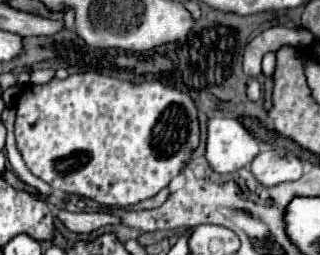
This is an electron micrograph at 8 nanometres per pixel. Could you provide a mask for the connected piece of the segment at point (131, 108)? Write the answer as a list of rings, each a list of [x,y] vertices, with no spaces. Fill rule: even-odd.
[[[82,72],[82,74],[70,74],[66,80],[52,78],[50,82],[40,84],[40,86],[28,84],[16,100],[16,146],[22,154],[22,160],[26,162],[28,170],[34,176],[38,176],[40,180],[48,182],[52,188],[68,192],[68,194],[112,194],[112,206],[130,206],[130,204],[136,204],[140,200],[146,200],[146,198],[158,194],[182,170],[182,166],[190,158],[192,150],[198,146],[198,140],[200,140],[200,128],[198,128],[198,114],[196,114],[196,106],[194,106],[192,98],[188,94],[182,94],[180,90],[174,90],[160,82],[130,84],[130,82],[102,76],[98,72]]]

